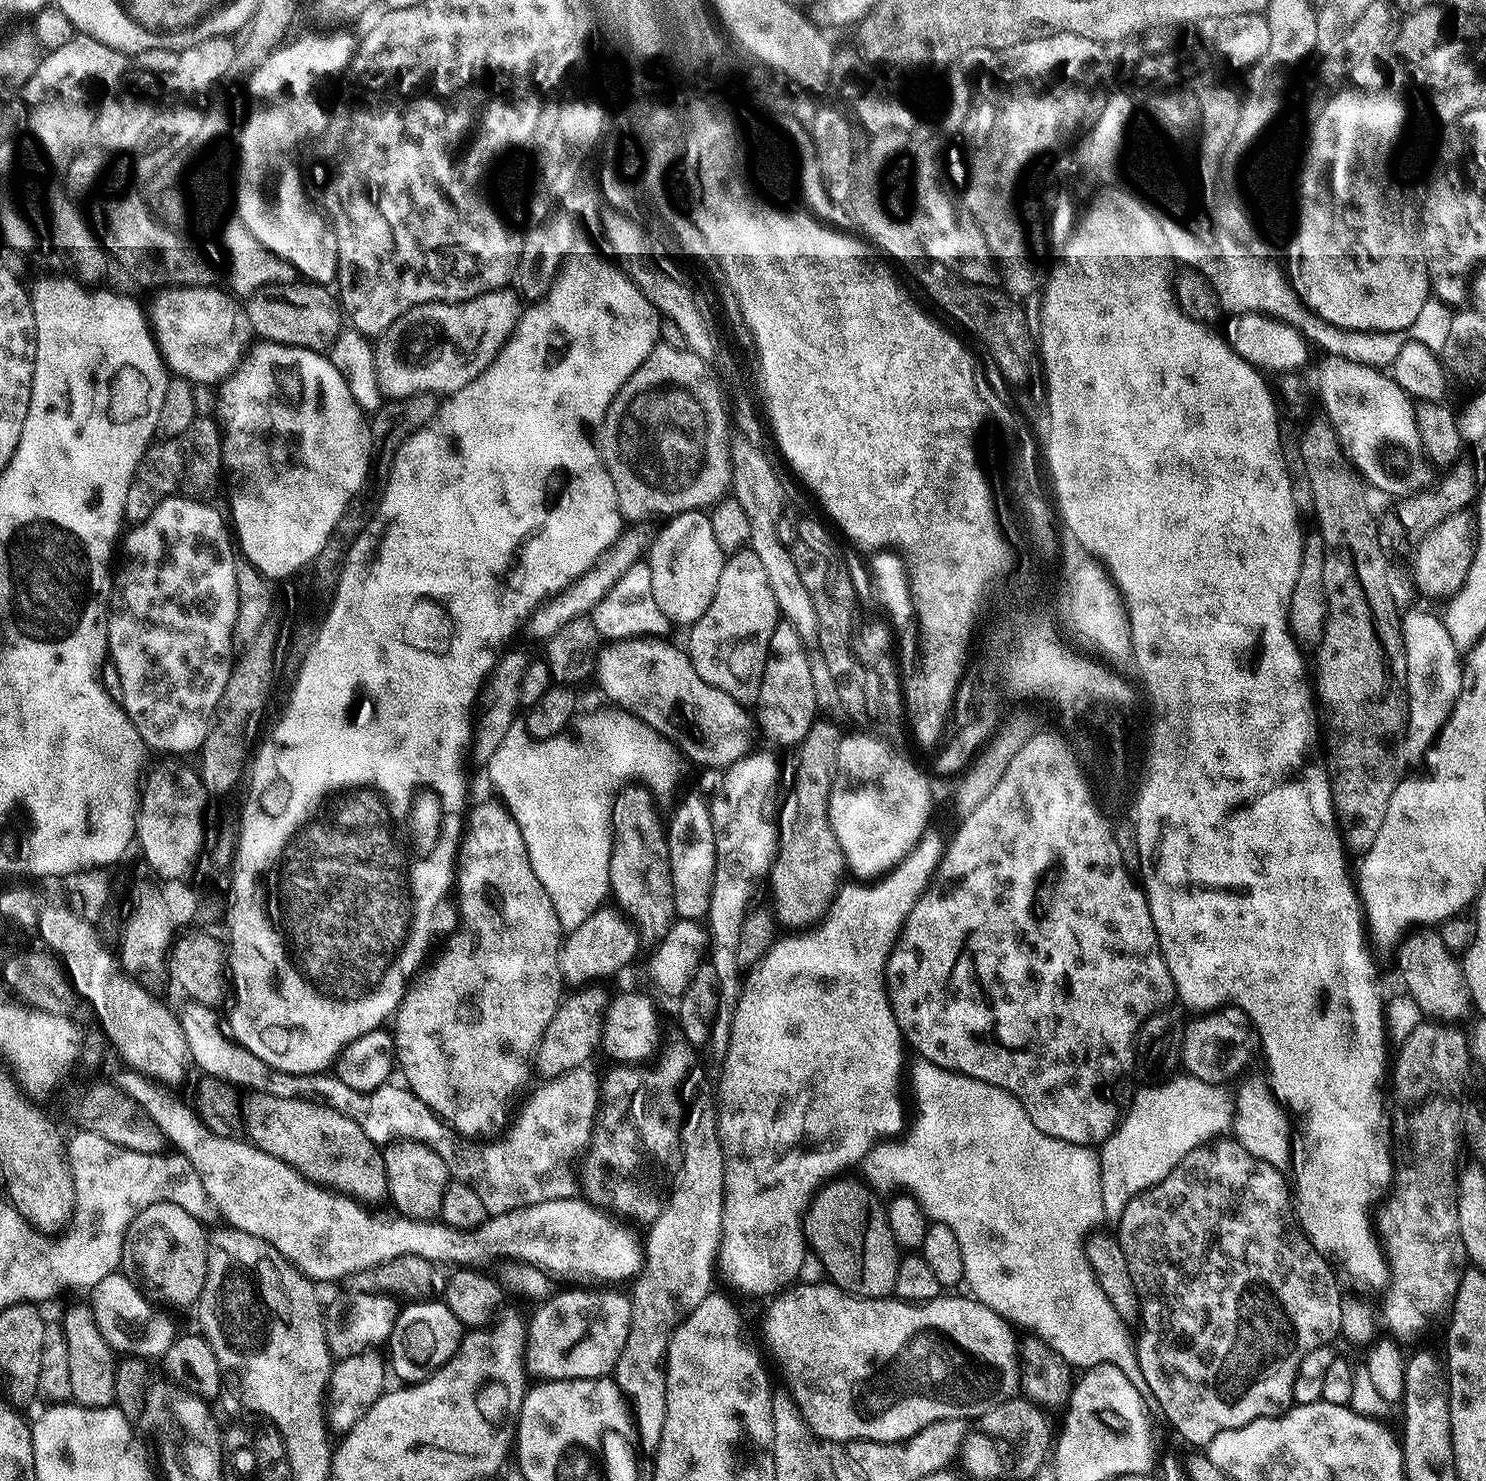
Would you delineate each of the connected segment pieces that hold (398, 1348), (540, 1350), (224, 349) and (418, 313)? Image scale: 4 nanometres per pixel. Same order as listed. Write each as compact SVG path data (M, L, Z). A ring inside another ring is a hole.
M443 1302L405 1303L397 1311L394 1330L386 1345L391 1375L393 1372L405 1385L417 1383L416 1368L421 1368L424 1374L431 1374L443 1368L459 1351L465 1335L464 1325L458 1322L458 1318L454 1318L447 1304Z
M562 1292L553 1300L548 1300L526 1324L526 1343L524 1345L524 1366L529 1377L537 1376L540 1382L553 1382L556 1380L598 1380L607 1377L615 1369L618 1358L626 1346L626 1338L632 1329L632 1301L627 1295L614 1296L610 1292Z
M165 286L153 295L156 297L152 305L146 308L152 338L160 350L164 367L173 377L187 380L193 386L216 386L227 380L254 340L247 311L236 313L237 301L223 287L216 287Z
M512 290L487 292L459 304L419 304L406 310L374 344L373 364L381 397L399 402L409 396L462 390L500 355L521 315L521 297Z

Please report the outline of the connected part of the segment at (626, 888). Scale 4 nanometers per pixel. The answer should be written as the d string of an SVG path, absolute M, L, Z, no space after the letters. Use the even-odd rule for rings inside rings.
M639 790L640 792L628 791L621 791L613 806L612 832L614 843L608 863L610 896L613 901L616 899L617 905L615 904L615 907L627 917L641 941L659 942L670 931L677 919L676 907L674 906L672 867L668 861L668 837L665 825L660 825L660 816L656 813L656 804L648 797L651 795L644 790Z

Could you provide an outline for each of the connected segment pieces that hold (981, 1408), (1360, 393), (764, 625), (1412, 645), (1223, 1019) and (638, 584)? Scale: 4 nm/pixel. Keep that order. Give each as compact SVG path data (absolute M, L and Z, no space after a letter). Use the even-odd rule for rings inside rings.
M823 1282L824 1284L797 1283L787 1290L779 1293L771 1301L768 1313L764 1316L764 1340L768 1343L768 1352L776 1359L780 1372L784 1375L787 1391L791 1393L793 1402L797 1404L801 1417L812 1428L820 1440L830 1442L847 1442L850 1440L873 1440L883 1444L898 1444L917 1436L926 1426L936 1420L966 1420L971 1421L972 1416L984 1416L991 1408L999 1409L1008 1403L1008 1368L1017 1367L1018 1339L1013 1325L990 1310L981 1300L971 1295L952 1296L956 1294L941 1295L939 1300L932 1300L929 1304L908 1304L904 1300L895 1298L881 1298L868 1300L865 1296L854 1296L851 1292L844 1292L837 1284Z
M1376 370L1370 375L1371 378L1360 378L1357 381L1352 372L1327 375L1324 396L1319 399L1319 403L1324 408L1323 415L1336 431L1337 441L1352 468L1364 480L1368 479L1378 491L1389 492L1393 498L1408 498L1411 497L1411 492L1420 492L1431 482L1434 468L1420 447L1416 410L1408 393L1398 387L1387 371Z
M750 550L731 553L724 561L722 574L718 578L718 590L714 590L714 598L706 614L702 614L702 618L698 618L695 624L687 629L686 651L692 659L694 670L698 670L702 677L702 682L718 686L718 690L726 690L726 694L730 694L730 698L734 698L740 704L755 705L769 657L768 643L781 620L780 607L776 605L774 590L770 590L770 578L766 578L762 558L758 558L758 554Z
M1408 612L1402 616L1404 643L1402 667L1408 671L1408 723L1406 740L1409 745L1428 750L1437 742L1438 733L1448 721L1448 713L1460 696L1464 677L1462 652L1454 646L1450 630L1443 619L1432 612Z
M1202 1014L1192 1018L1196 1020L1190 1021L1185 1026L1180 1042L1179 1063L1184 1064L1183 1071L1189 1076L1198 1078L1202 1082L1228 1086L1243 1070L1244 1064L1251 1062L1254 1040L1247 1027L1244 1029L1242 1025L1235 1024L1230 1017L1220 1015L1224 1014Z
M647 562L630 566L630 570L626 570L626 574L622 574L614 586L610 586L606 598L592 608L591 620L593 630L605 636L603 639L608 642L664 638L669 635L670 621L666 614L662 614L662 610L658 610L658 602L654 602L654 586L650 586L650 566Z

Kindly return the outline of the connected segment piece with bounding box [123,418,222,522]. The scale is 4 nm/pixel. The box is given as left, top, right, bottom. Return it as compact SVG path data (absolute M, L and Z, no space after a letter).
M196 419L192 425L182 434L178 434L169 440L163 439L149 447L136 468L134 478L130 482L130 490L126 490L126 506L123 519L128 522L139 522L153 512L168 496L181 495L193 498L203 497L203 492L208 492L216 483L222 480L222 433L219 423L215 419Z

